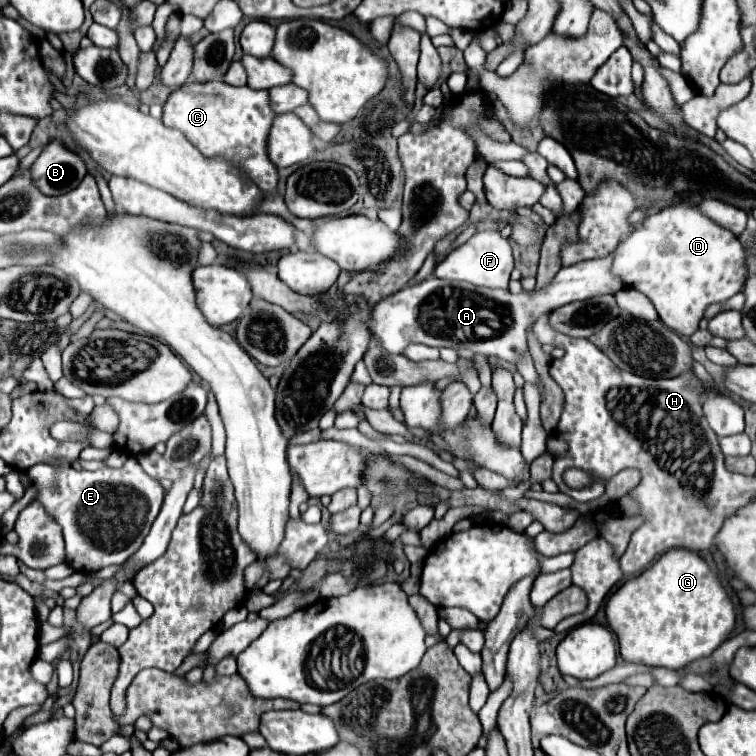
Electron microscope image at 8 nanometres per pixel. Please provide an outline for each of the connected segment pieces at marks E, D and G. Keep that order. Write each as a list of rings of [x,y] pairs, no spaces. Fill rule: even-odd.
[[[132,456],[120,470],[108,466],[96,472],[74,468],[56,470],[48,464],[36,464],[26,474],[38,490],[36,500],[62,528],[66,564],[84,574],[98,572],[104,566],[124,564],[144,542],[164,500],[160,482],[150,478]]]
[[[674,202],[658,214],[648,216],[640,228],[634,228],[632,234],[616,246],[612,252],[612,274],[618,276],[624,286],[648,296],[668,328],[680,336],[690,336],[698,330],[706,306],[724,302],[740,292],[748,268],[742,244],[732,232],[714,226],[694,204]]]
[[[668,550],[662,554],[648,570],[640,576],[630,578],[620,586],[606,602],[606,618],[610,628],[618,636],[620,654],[626,662],[664,666],[664,668],[684,668],[694,660],[710,656],[722,642],[728,640],[736,624],[736,608],[720,584],[716,572],[710,570],[704,558],[690,550]]]

